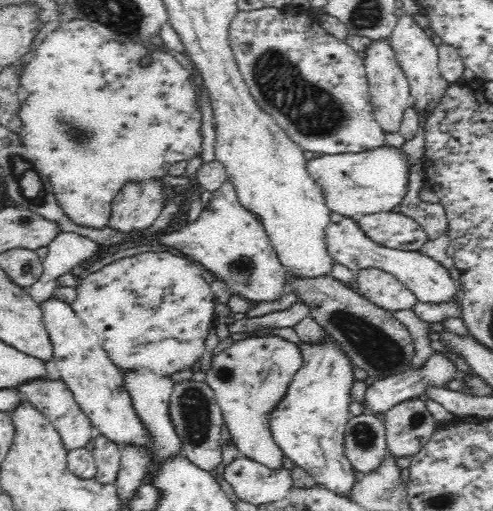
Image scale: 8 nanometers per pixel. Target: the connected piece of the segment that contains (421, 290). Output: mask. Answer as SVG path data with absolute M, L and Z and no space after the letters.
M331 211L330 220L325 226L325 239L328 252L336 263L343 264L354 273L368 267L385 270L392 276L398 278L400 282L403 282L414 293L418 301L428 302L429 304L448 304L448 301L453 301L455 299L456 293L460 294L460 285L458 285L458 282L453 282L449 277L447 269L439 262L422 254L420 251L401 251L378 245L376 241L368 238L359 227L359 223L350 217L342 216L341 214Z

